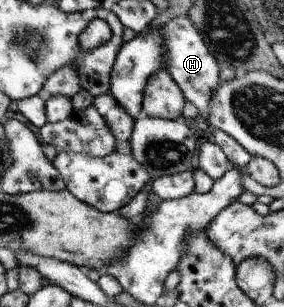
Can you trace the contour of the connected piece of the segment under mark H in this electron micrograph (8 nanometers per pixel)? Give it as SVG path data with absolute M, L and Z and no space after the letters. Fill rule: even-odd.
M177 16L160 27L165 38L165 49L163 66L170 72L171 77L179 83L180 90L184 96L198 108L199 114L207 119L208 107L211 96L220 84L220 64L217 58L206 48L198 29L188 16Z

